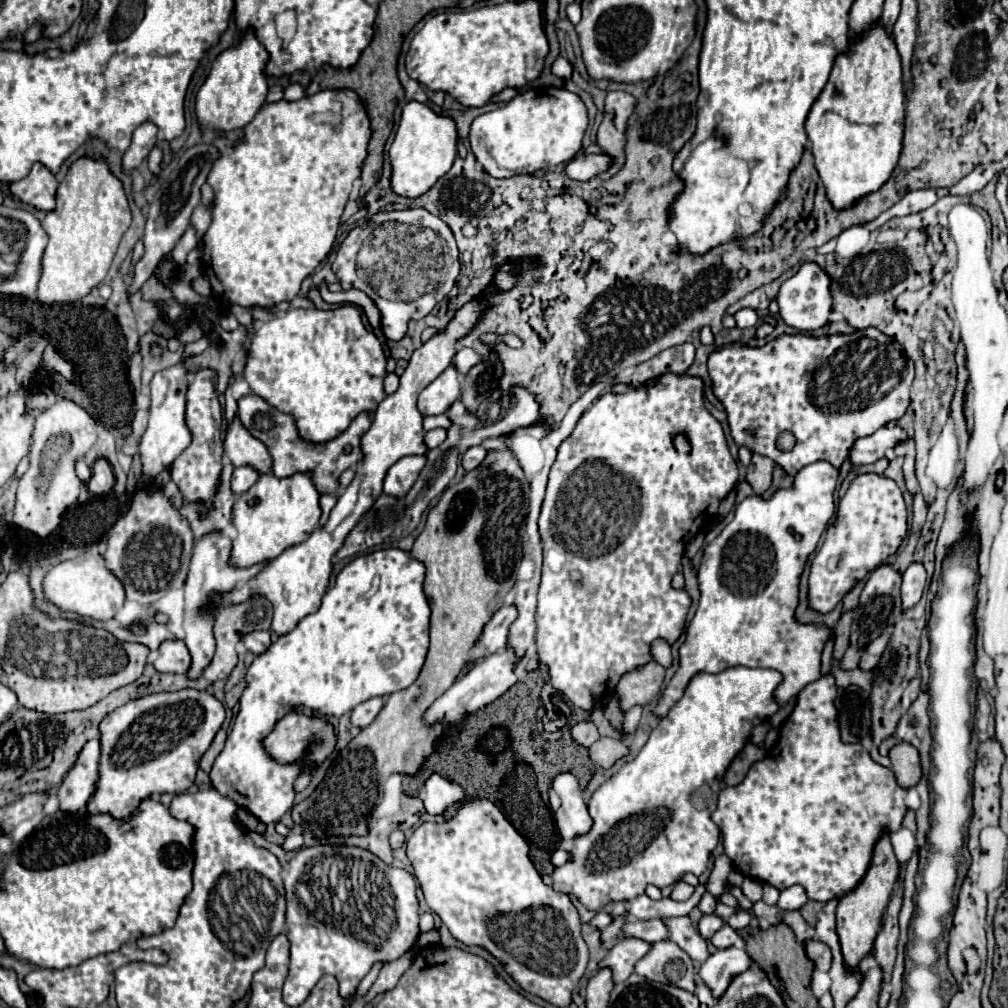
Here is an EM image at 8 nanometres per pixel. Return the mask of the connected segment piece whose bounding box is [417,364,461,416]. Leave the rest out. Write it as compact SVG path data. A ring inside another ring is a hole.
M453 364L437 376L421 394L417 400L417 408L423 416L435 416L443 414L457 398L459 398L459 374L453 368Z

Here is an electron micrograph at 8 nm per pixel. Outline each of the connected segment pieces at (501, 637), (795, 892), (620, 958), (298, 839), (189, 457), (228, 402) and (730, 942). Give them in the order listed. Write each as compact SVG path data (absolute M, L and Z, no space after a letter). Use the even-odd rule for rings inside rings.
M513 604L497 610L491 616L491 620L485 624L485 628L473 648L481 648L481 650L485 650L485 654L493 654L493 652L501 650L507 644L509 626L513 624L515 618L517 618L517 610Z
M791 886L791 888L785 888L785 890L781 892L777 906L779 906L781 910L799 910L805 902L807 902L805 888L801 888L801 886Z
M623 938L607 952L607 956L599 962L599 968L609 968L615 984L625 982L631 976L635 964L647 954L649 948L651 946L643 940Z
M295 833L286 837L282 847L286 852L290 852L300 849L303 843L304 843L303 833Z
M199 370L193 378L193 384L187 390L187 426L193 434L191 446L173 462L171 466L171 478L179 486L179 490L185 496L185 502L191 500L209 500L215 492L215 486L219 484L221 474L221 406L215 392L217 374L213 370Z
M229 386L227 392L225 392L225 420L227 420L227 426L233 422L235 414L237 414L237 400L233 398L231 386Z
M723 926L721 930L717 930L711 938L711 944L715 948L731 948L731 946L743 946L743 940L739 938L739 934L731 928L731 926Z

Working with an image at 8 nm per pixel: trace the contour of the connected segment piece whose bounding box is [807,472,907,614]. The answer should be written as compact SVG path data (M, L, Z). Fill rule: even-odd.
M875 472L853 478L845 496L837 504L835 520L837 522L827 528L825 542L815 554L809 572L807 600L809 608L819 614L831 612L869 572L895 554L907 534L907 510L901 490L891 478ZM833 558L837 560L835 566L831 566Z

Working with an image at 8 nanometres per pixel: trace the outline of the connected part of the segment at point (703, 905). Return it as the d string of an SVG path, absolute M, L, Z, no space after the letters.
M705 892L703 898L701 898L701 902L699 902L699 910L701 910L703 914L715 914L715 906L717 906L715 896L709 894L709 892Z

